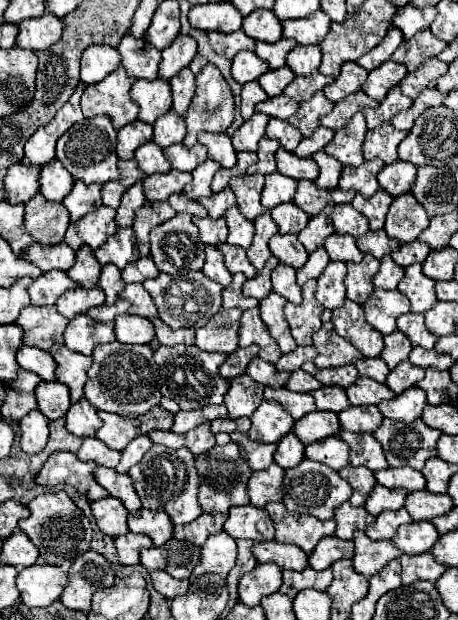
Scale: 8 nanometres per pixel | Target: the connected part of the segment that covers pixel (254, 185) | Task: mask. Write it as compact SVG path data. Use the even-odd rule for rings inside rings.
M244 174L244 176L232 178L228 186L236 194L236 204L248 220L256 220L260 214L266 212L264 206L260 204L260 194L262 194L262 186L264 186L262 174L252 174L252 176Z

